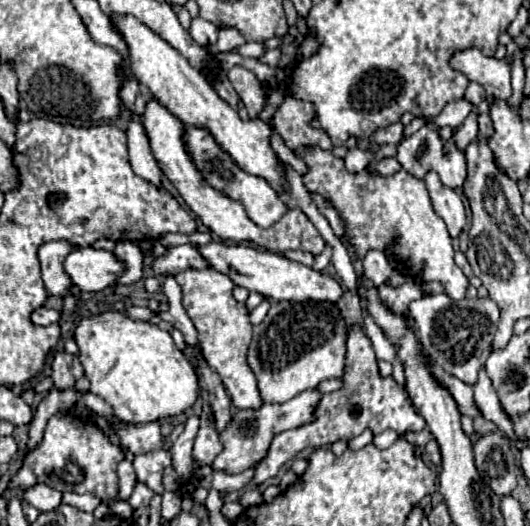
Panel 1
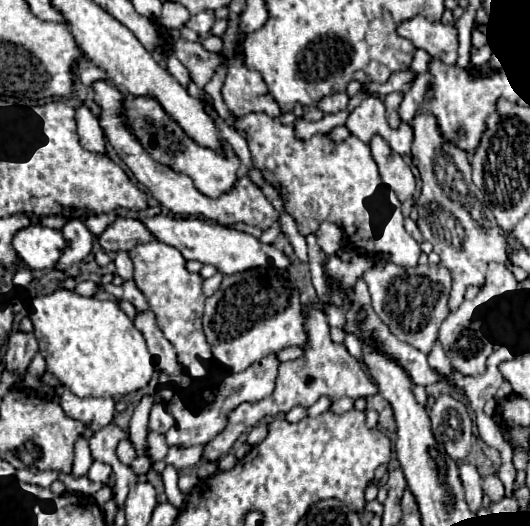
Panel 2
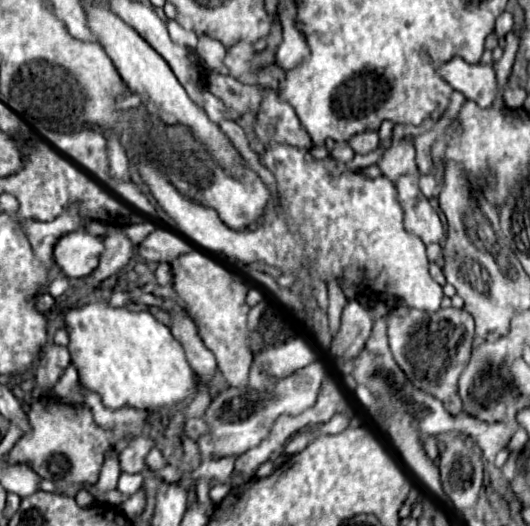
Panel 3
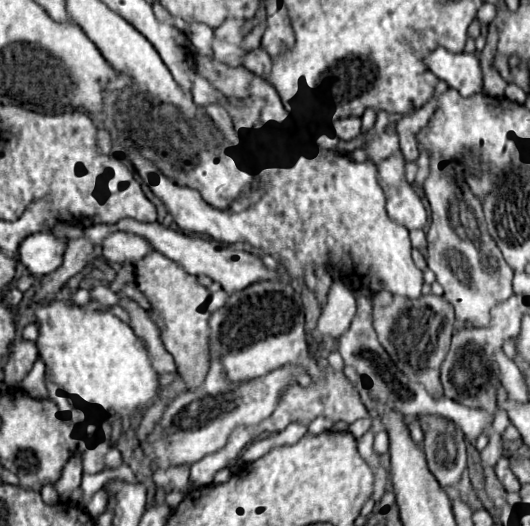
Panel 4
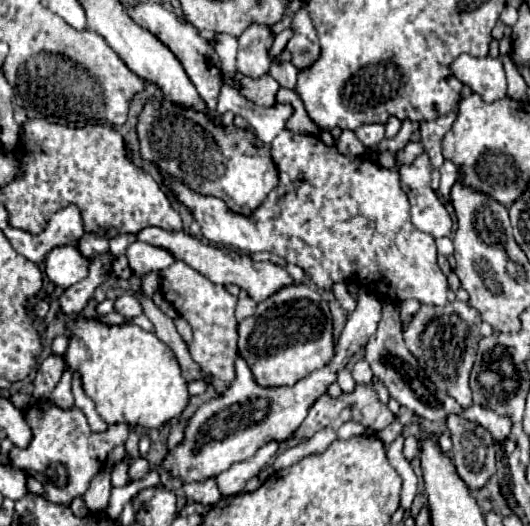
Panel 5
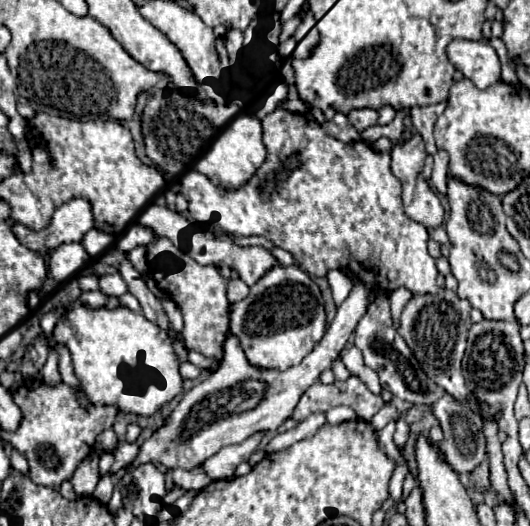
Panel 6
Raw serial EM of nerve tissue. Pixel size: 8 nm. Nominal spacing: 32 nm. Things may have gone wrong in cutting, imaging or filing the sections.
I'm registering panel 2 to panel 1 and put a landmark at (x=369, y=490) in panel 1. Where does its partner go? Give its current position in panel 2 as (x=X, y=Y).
(x=325, y=459)

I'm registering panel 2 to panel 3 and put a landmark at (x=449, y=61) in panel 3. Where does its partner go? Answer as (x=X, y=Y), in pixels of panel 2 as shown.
(x=411, y=20)

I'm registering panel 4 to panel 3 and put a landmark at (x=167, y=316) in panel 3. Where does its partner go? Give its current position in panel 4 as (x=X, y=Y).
(x=130, y=316)

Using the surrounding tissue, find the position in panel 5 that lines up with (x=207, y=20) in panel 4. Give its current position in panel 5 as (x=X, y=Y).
(x=229, y=29)

